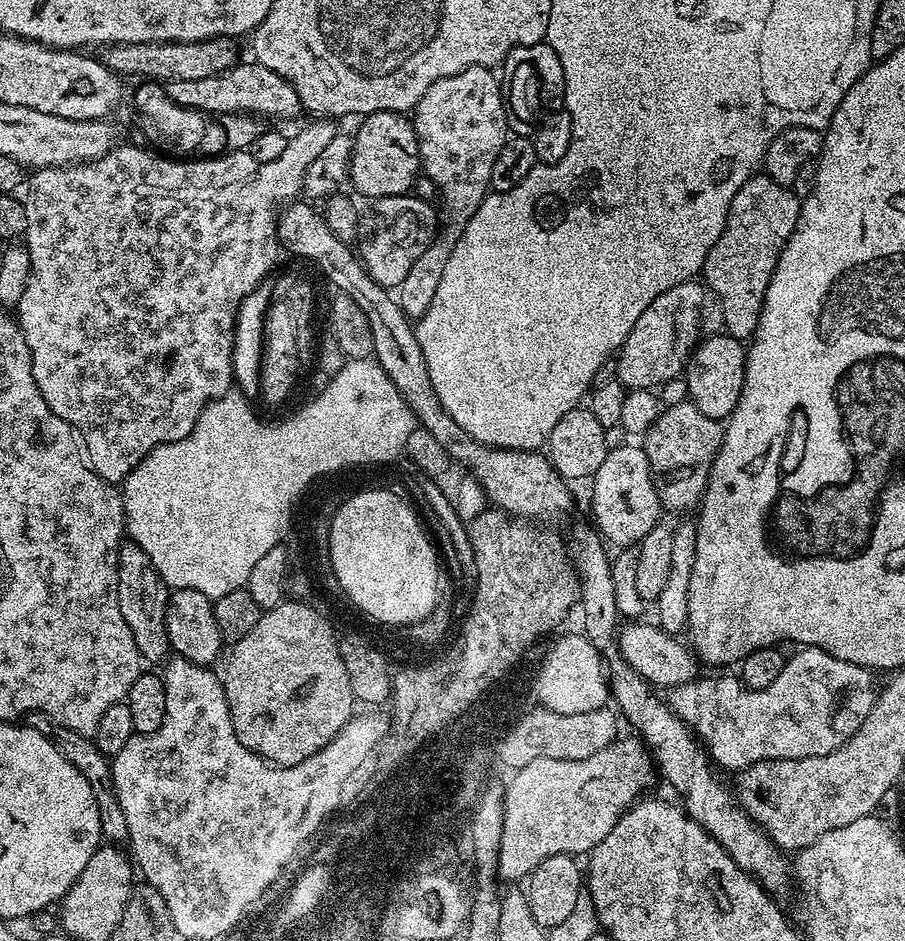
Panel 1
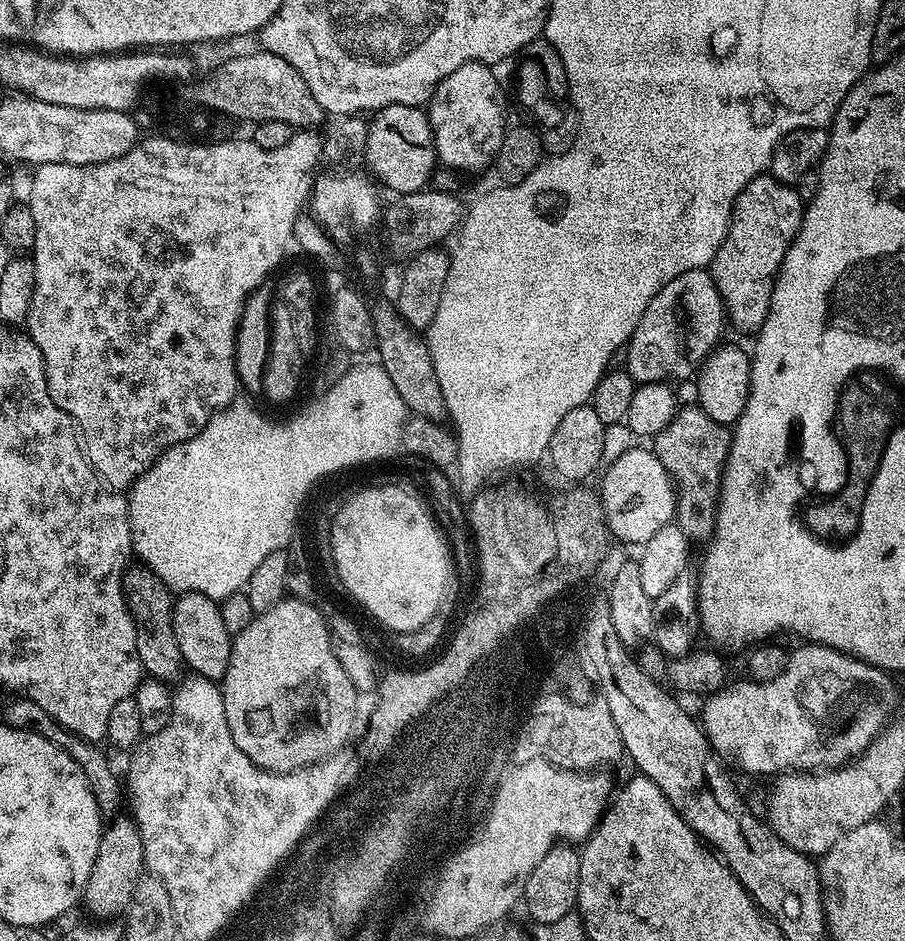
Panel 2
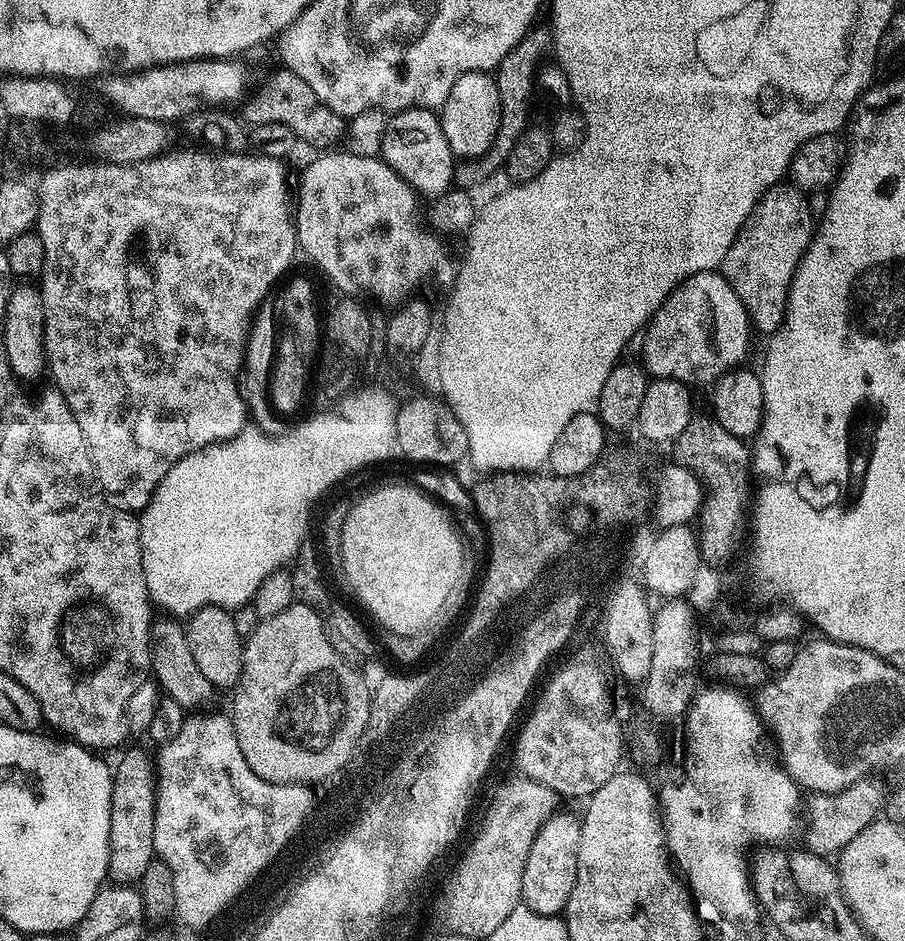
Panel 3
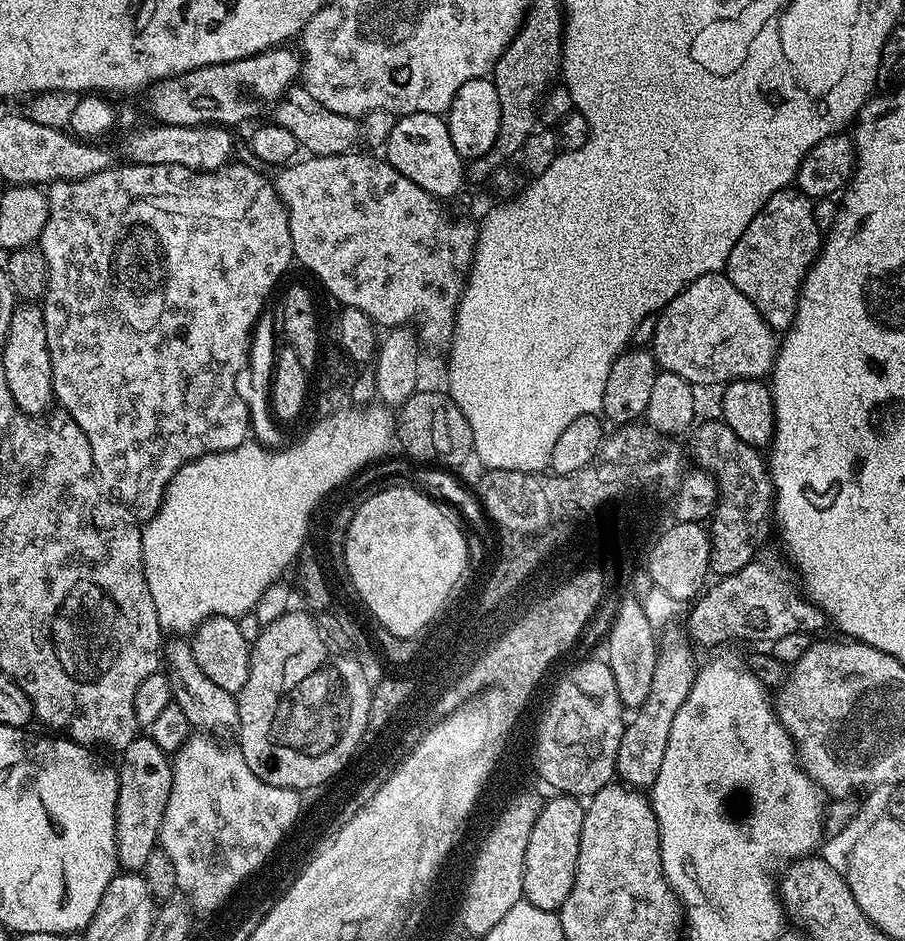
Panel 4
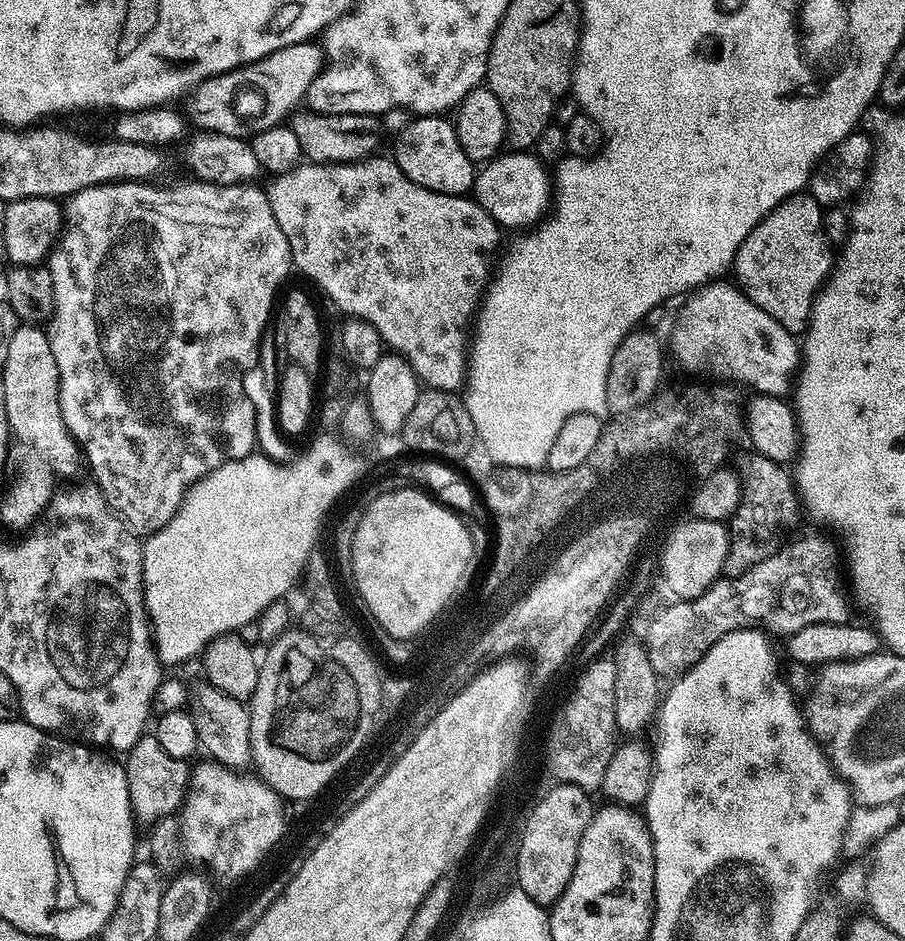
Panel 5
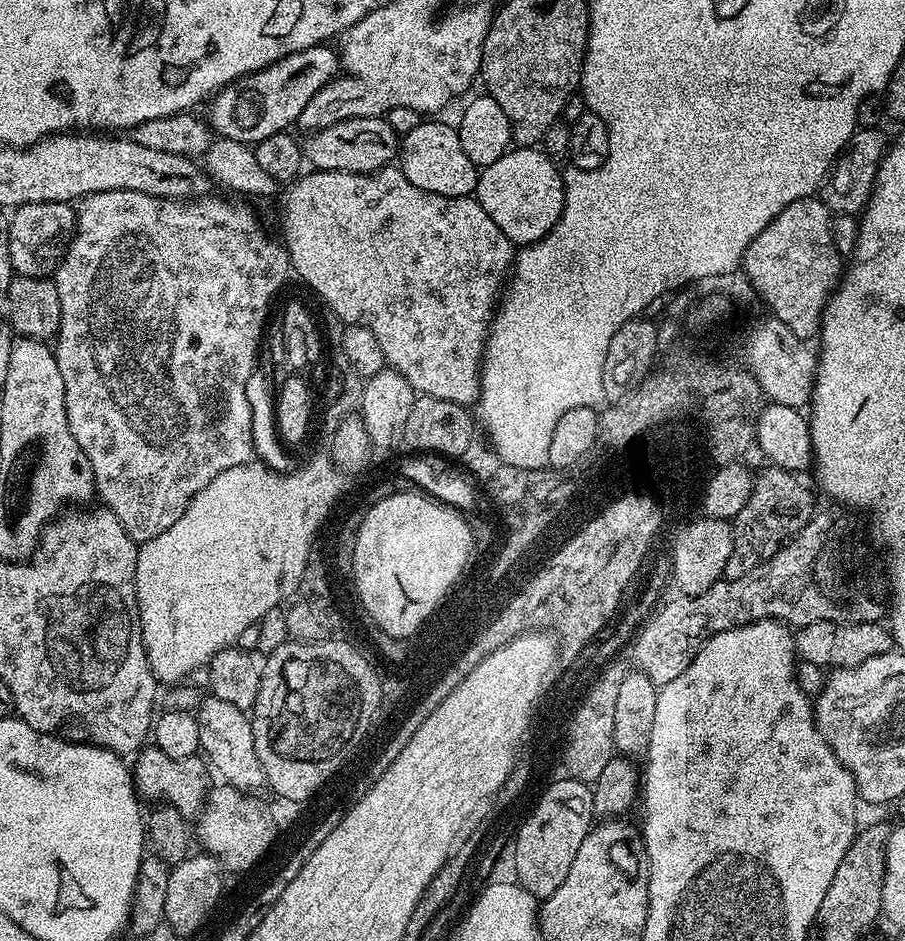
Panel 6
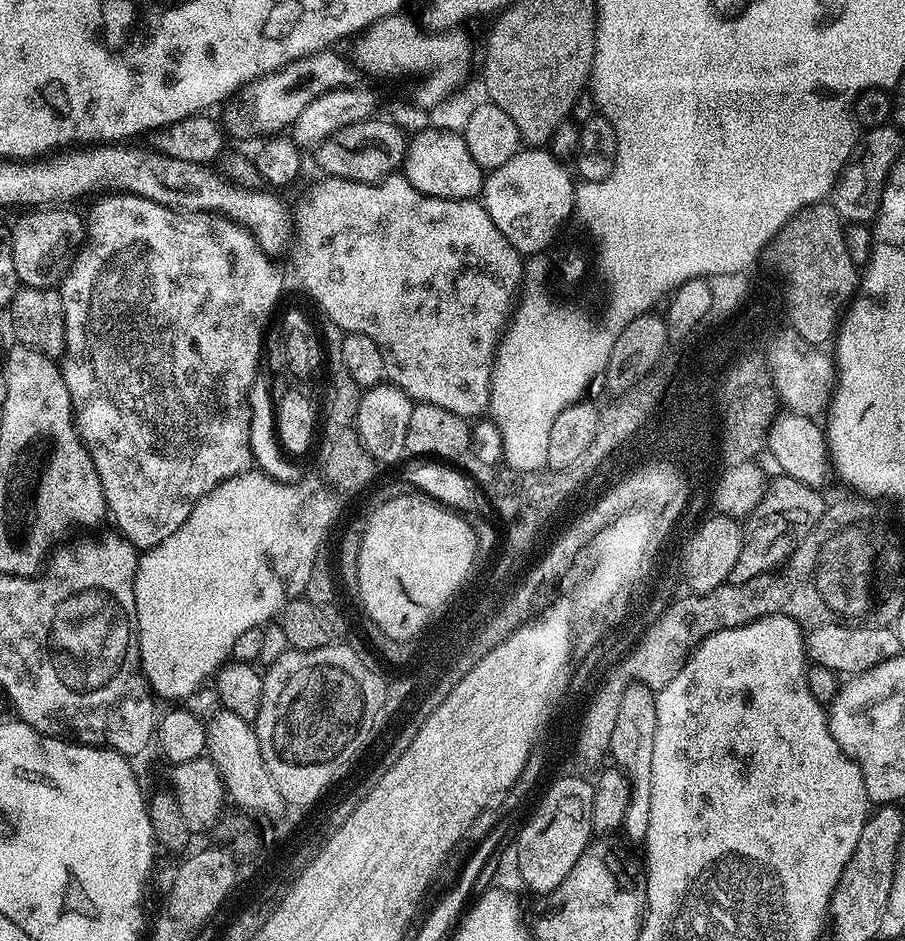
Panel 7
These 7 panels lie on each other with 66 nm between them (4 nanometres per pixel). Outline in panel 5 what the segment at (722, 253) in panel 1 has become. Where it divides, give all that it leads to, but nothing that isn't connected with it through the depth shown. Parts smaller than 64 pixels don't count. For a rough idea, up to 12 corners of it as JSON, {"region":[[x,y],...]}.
{"region":[[797,194],[738,246],[734,280],[788,332],[833,263],[822,205]]}

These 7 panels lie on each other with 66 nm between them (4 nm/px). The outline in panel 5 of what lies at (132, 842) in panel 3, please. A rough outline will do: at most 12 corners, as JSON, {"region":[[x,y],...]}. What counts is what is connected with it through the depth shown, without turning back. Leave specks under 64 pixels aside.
{"region":[[145,734],[122,763],[132,814],[151,826],[184,803],[189,761]]}

